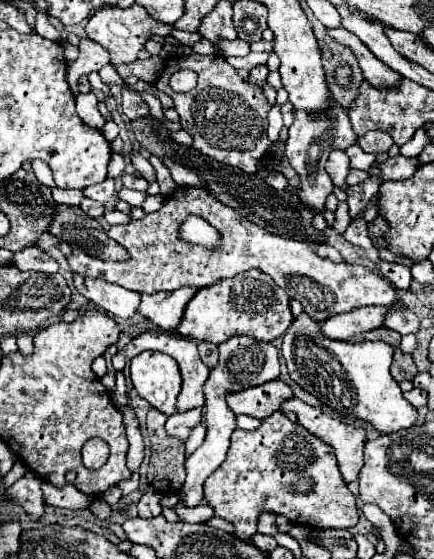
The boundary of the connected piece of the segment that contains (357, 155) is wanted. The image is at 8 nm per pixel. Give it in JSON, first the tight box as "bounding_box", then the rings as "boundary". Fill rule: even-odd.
{"bounding_box":[346,144,376,170],"boundary":[[[358,144],[356,146],[348,146],[346,154],[350,158],[350,166],[356,168],[356,170],[368,170],[376,162],[376,156],[362,152],[362,148]]]}

